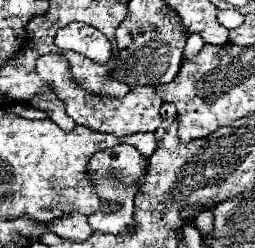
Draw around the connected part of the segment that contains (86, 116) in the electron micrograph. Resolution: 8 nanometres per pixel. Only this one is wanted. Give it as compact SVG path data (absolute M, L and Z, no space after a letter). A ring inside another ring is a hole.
M49 53L39 57L37 75L65 103L67 115L73 117L77 125L85 125L93 131L103 131L103 133L113 133L117 137L123 137L123 135L131 135L139 131L143 133L155 131L163 123L163 117L159 113L163 101L151 85L135 85L123 99L109 99L105 95L89 95L89 91L85 91L77 81L71 79L69 61L65 59L65 55L59 55L59 53Z

